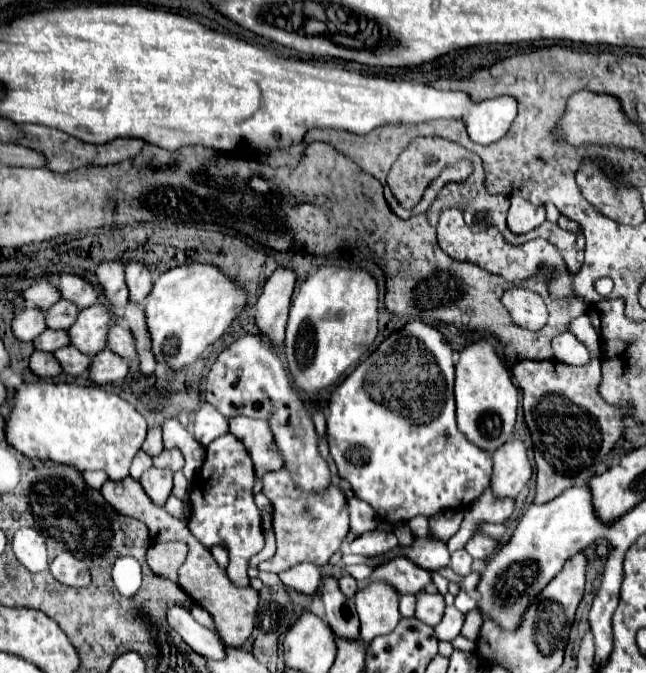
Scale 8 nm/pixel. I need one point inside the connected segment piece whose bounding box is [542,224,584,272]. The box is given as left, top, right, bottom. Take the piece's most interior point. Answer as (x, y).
(571, 244)

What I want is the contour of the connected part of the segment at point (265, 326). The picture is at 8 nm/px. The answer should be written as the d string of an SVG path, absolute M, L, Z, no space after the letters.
M276 268L270 280L264 284L264 290L256 302L256 326L274 348L284 344L284 328L288 320L290 296L294 292L294 270Z

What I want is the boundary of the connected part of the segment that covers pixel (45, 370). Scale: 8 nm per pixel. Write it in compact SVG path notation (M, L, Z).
M34 352L30 356L30 370L42 380L52 380L62 372L56 358L52 358L52 354L44 354L44 352Z

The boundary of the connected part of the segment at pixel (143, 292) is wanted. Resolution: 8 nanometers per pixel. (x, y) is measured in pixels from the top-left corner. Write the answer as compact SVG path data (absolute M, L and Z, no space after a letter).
M130 262L126 266L126 284L128 284L128 300L134 304L144 302L152 288L152 274L138 262Z

